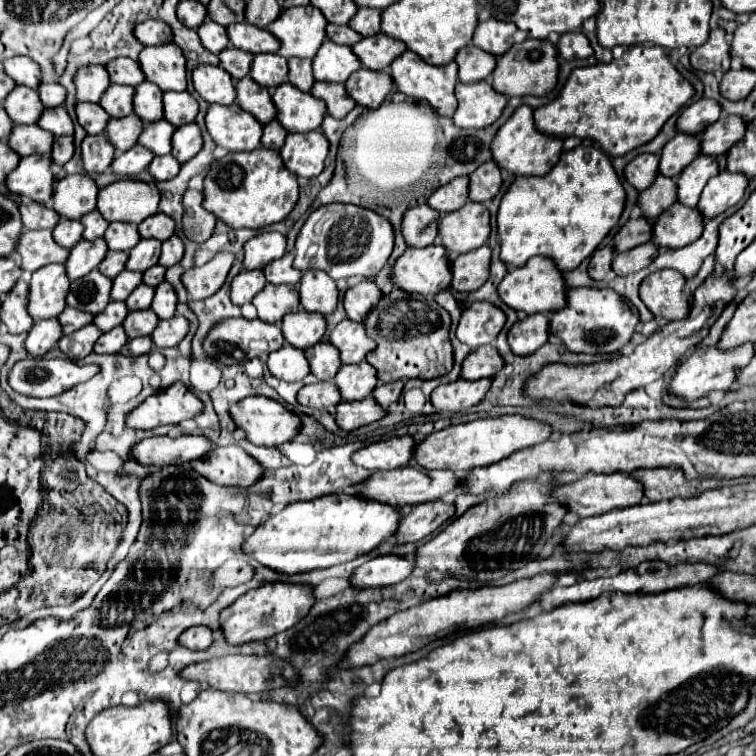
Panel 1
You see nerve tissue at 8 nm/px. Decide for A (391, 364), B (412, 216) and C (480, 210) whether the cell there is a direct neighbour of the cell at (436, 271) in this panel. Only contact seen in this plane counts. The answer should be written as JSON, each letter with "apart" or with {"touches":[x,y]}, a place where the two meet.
{"A":{"touches":[414,292]},"B":{"touches":[423,246]},"C":{"touches":[445,247]}}

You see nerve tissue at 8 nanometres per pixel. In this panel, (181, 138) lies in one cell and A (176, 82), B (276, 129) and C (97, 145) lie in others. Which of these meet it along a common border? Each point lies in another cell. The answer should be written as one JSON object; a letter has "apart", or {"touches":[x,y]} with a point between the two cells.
{"A":"apart","B":"apart","C":"apart"}

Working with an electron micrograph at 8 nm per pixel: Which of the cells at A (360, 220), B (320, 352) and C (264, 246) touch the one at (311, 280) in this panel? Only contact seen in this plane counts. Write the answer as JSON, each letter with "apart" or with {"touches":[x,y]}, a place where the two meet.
{"A":{"touches":[322,270]},"B":"apart","C":"apart"}

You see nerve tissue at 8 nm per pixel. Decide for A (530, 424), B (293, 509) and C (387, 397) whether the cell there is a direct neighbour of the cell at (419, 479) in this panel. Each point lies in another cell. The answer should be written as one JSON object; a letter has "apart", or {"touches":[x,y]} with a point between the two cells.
{"A":{"touches":[436,468]},"B":{"touches":[380,502]},"C":"apart"}

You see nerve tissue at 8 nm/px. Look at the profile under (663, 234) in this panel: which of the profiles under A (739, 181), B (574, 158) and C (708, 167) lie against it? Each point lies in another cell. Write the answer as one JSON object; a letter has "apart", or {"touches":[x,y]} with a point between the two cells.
{"A":{"touches":[701,212]},"B":"apart","C":{"touches":[686,205]}}

